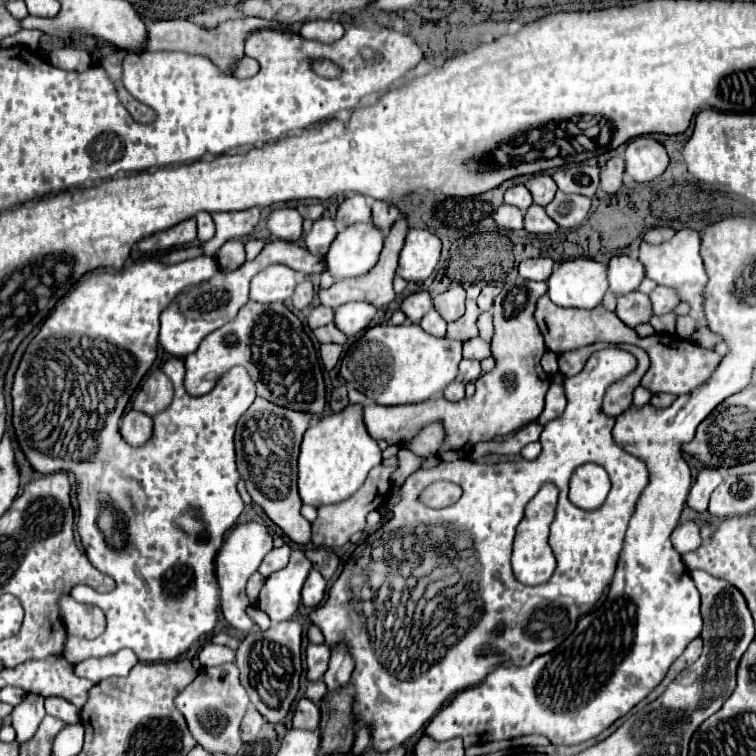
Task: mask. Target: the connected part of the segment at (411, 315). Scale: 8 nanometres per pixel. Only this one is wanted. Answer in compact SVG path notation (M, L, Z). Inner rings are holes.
M420 291L420 293L414 293L410 297L404 299L402 303L402 311L406 313L408 321L410 323L420 323L422 317L432 309L432 297L428 291Z

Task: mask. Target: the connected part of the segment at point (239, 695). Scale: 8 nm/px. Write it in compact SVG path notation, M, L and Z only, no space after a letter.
M226 663L200 671L198 677L176 697L176 707L186 717L188 729L196 743L210 753L236 755L242 747L240 721L248 709L248 701L248 693L238 681L236 663Z

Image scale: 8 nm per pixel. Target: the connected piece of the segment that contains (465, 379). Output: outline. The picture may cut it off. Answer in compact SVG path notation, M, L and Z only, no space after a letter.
M462 359L460 361L460 381L466 385L466 383L476 381L478 377L480 377L480 363L472 359Z

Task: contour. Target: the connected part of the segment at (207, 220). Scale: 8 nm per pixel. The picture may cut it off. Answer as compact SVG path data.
M198 213L196 215L196 221L198 221L198 241L204 243L204 241L210 241L214 237L214 221L208 213Z

